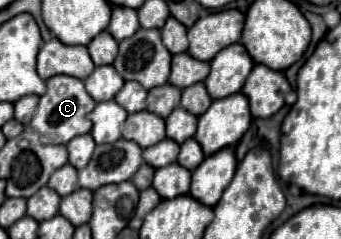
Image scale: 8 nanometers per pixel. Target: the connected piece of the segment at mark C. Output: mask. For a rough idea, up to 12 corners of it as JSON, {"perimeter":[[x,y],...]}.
{"perimeter":[[55,75],[31,127],[43,145],[91,131],[81,79]]}

